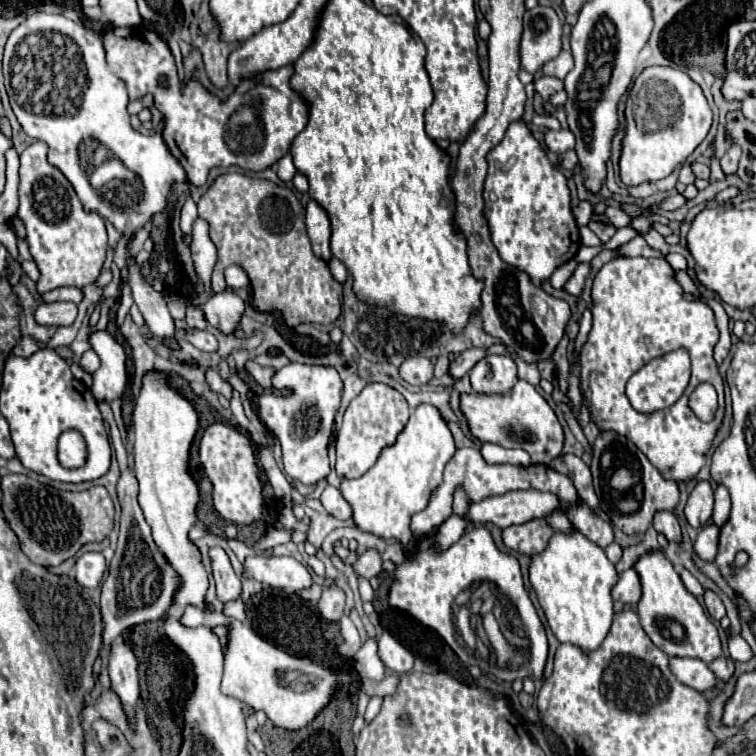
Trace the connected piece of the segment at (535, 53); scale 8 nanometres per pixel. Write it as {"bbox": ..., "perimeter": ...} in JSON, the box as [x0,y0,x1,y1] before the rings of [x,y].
{"bbox":[520,7,562,75],"perimeter":[[[534,7],[524,15],[524,35],[520,43],[522,67],[534,75],[544,63],[552,61],[560,49],[562,23],[552,7]]]}

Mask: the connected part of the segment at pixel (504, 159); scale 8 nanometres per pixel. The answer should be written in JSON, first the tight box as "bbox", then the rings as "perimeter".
{"bbox":[484,121,580,287],"perimeter":[[[524,121],[512,123],[512,125],[508,127],[504,139],[500,141],[500,147],[494,147],[492,151],[488,151],[488,157],[486,157],[486,159],[488,159],[488,175],[486,175],[486,181],[484,181],[484,217],[486,217],[486,221],[488,221],[488,229],[490,229],[492,243],[494,243],[494,247],[498,249],[498,253],[500,253],[500,257],[502,257],[504,263],[508,263],[508,265],[512,265],[512,267],[524,271],[524,273],[532,279],[532,285],[538,285],[538,287],[540,287],[544,281],[550,279],[550,275],[554,273],[556,267],[560,267],[562,263],[570,261],[570,259],[578,253],[578,249],[580,249],[580,233],[578,233],[578,225],[576,225],[574,215],[572,215],[572,209],[570,209],[570,189],[568,189],[568,181],[566,181],[566,177],[564,177],[562,171],[558,171],[558,169],[552,167],[552,163],[548,161],[546,153],[540,149],[538,141],[532,137],[532,133],[530,133],[530,129],[524,125]]]}

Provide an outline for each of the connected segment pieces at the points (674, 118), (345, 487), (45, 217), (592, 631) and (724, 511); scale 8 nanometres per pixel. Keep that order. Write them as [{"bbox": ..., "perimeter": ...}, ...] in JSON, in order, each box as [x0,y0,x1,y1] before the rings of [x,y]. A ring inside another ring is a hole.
[{"bbox":[620,67,712,187],"perimeter":[[[648,67],[634,81],[634,99],[630,91],[630,97],[626,101],[626,119],[628,119],[628,131],[624,137],[624,149],[620,157],[620,179],[628,187],[646,181],[658,181],[670,175],[676,167],[680,167],[708,135],[712,125],[712,109],[700,85],[694,83],[684,71],[672,67]]]},{"bbox":[340,405,456,545],"perimeter":[[[420,405],[414,409],[408,425],[398,435],[396,445],[386,447],[376,465],[362,477],[342,481],[340,485],[344,499],[354,509],[354,523],[358,529],[384,539],[396,539],[406,545],[412,539],[410,517],[424,511],[432,491],[442,483],[442,471],[452,459],[454,451],[456,447],[452,433],[438,409],[432,405]]]},{"bbox":[16,141,108,293],"perimeter":[[[36,141],[20,155],[20,205],[16,217],[26,227],[28,251],[40,271],[38,291],[46,293],[58,287],[82,289],[96,281],[106,259],[108,233],[104,217],[94,211],[84,211],[70,181],[60,169],[48,163],[46,151],[48,145]]]},{"bbox":[528,531,618,651],"perimeter":[[[554,531],[548,547],[530,557],[528,579],[546,613],[550,629],[560,643],[572,643],[586,651],[600,647],[614,617],[610,591],[618,581],[618,573],[596,543],[580,531]]]},{"bbox":[712,485,730,527],"perimeter":[[[718,485],[716,493],[714,493],[714,513],[712,519],[718,527],[722,527],[730,517],[730,495],[728,489],[724,485]]]}]

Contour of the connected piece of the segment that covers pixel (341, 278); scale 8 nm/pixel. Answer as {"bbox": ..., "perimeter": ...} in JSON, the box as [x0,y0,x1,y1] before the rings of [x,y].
{"bbox":[330,257,348,285],"perimeter":[[[336,257],[330,259],[330,271],[332,271],[332,277],[334,277],[340,285],[346,283],[346,279],[348,279],[348,271],[346,271],[346,267],[344,267]]]}

